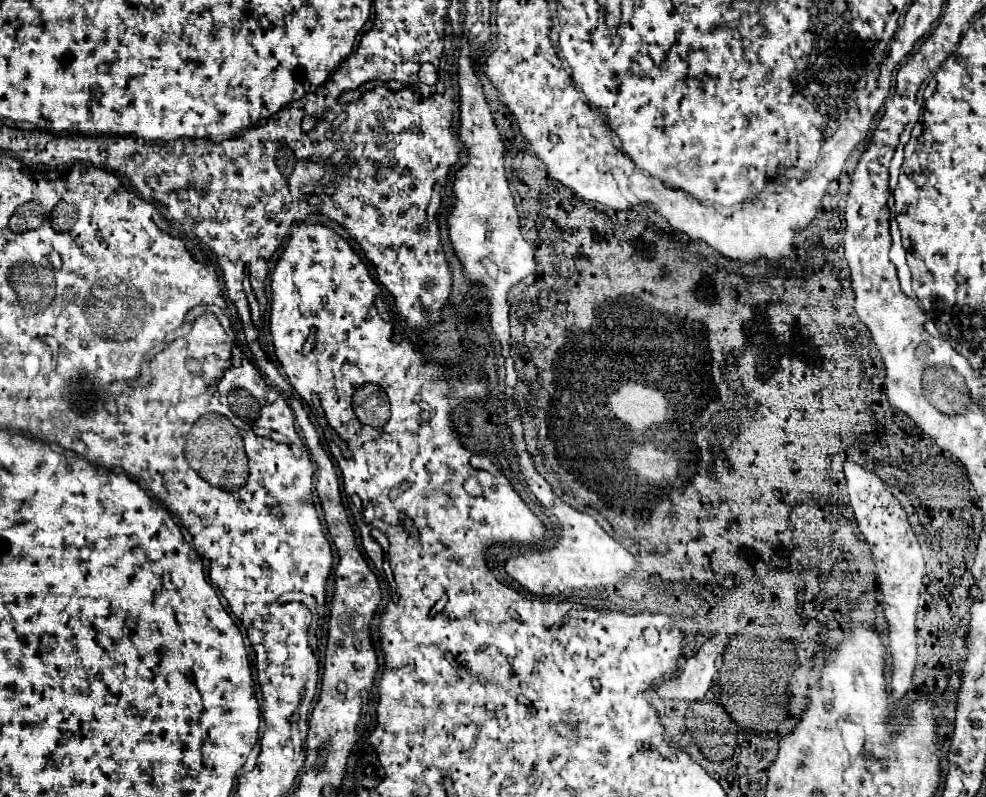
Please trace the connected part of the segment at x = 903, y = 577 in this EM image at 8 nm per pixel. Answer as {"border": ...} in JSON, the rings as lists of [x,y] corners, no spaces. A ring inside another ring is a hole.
{"border":[[[843,461],[843,471],[847,477],[847,493],[849,503],[853,507],[855,519],[859,523],[865,541],[871,545],[871,557],[875,561],[877,587],[883,593],[881,605],[889,623],[889,653],[893,657],[893,679],[891,679],[891,695],[893,699],[901,699],[911,687],[911,675],[917,663],[917,625],[915,613],[919,607],[919,587],[925,573],[925,561],[915,537],[915,531],[905,515],[905,507],[899,499],[889,491],[889,485],[873,471],[865,469],[859,463]]]}

